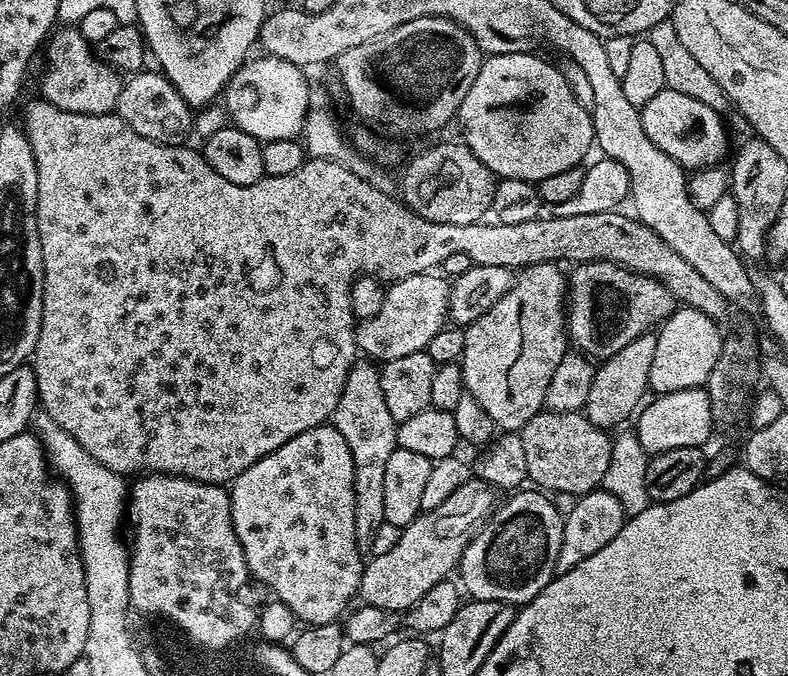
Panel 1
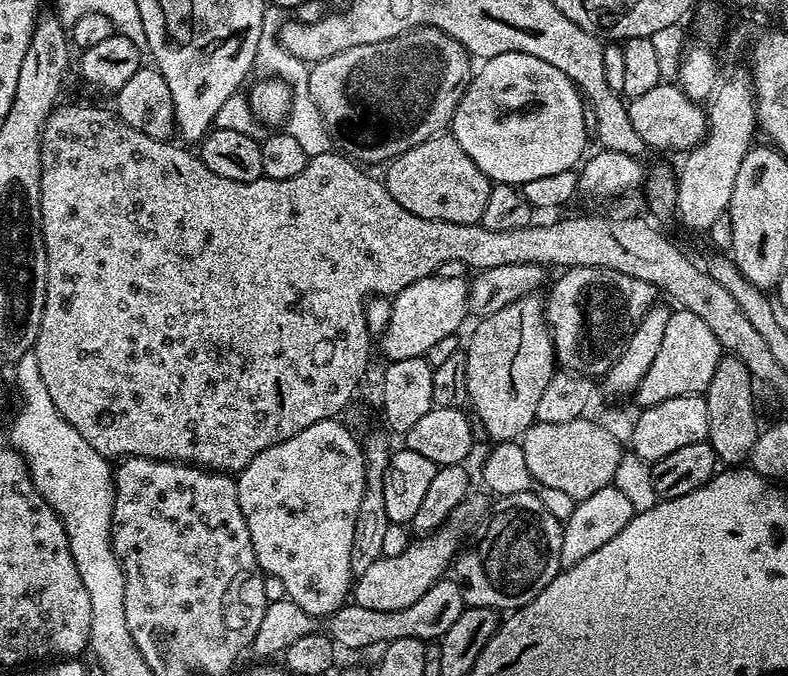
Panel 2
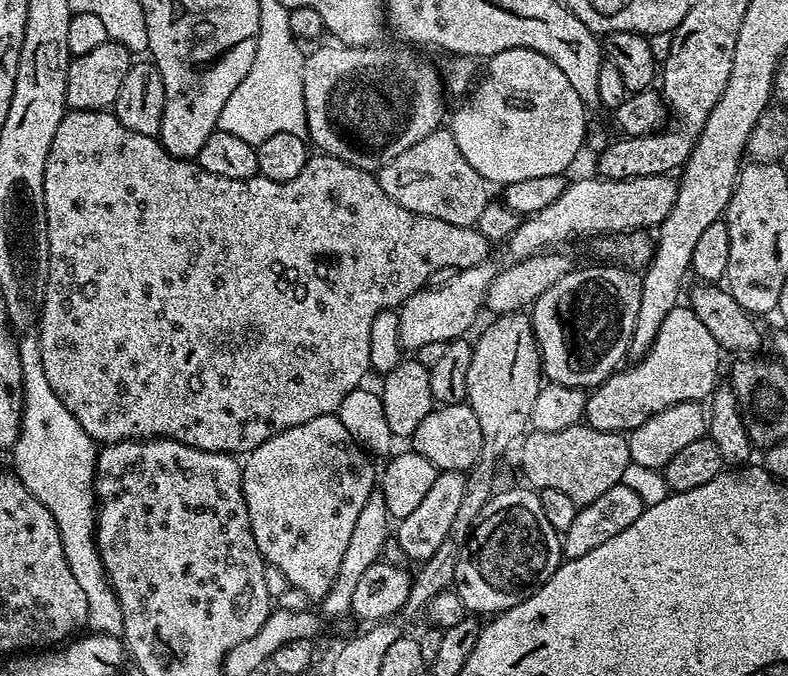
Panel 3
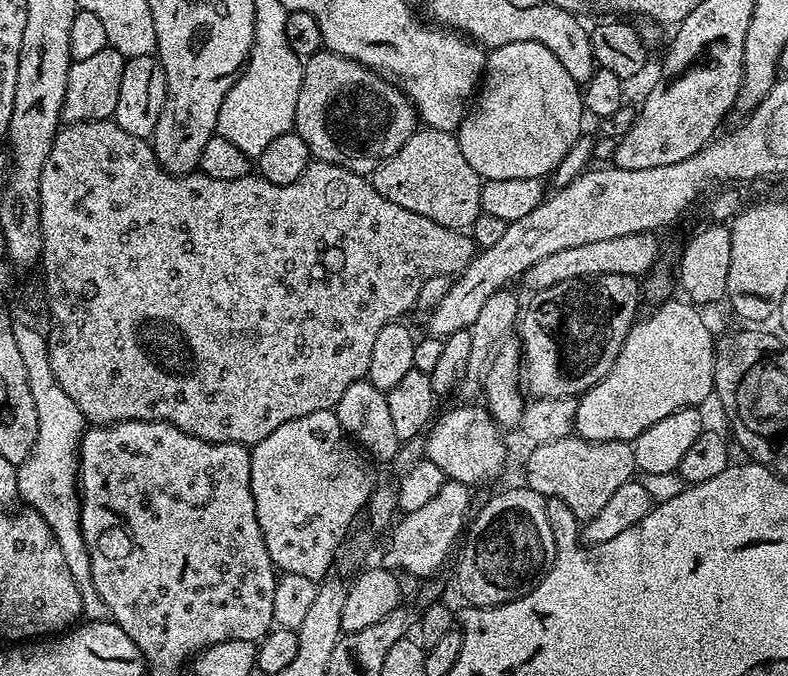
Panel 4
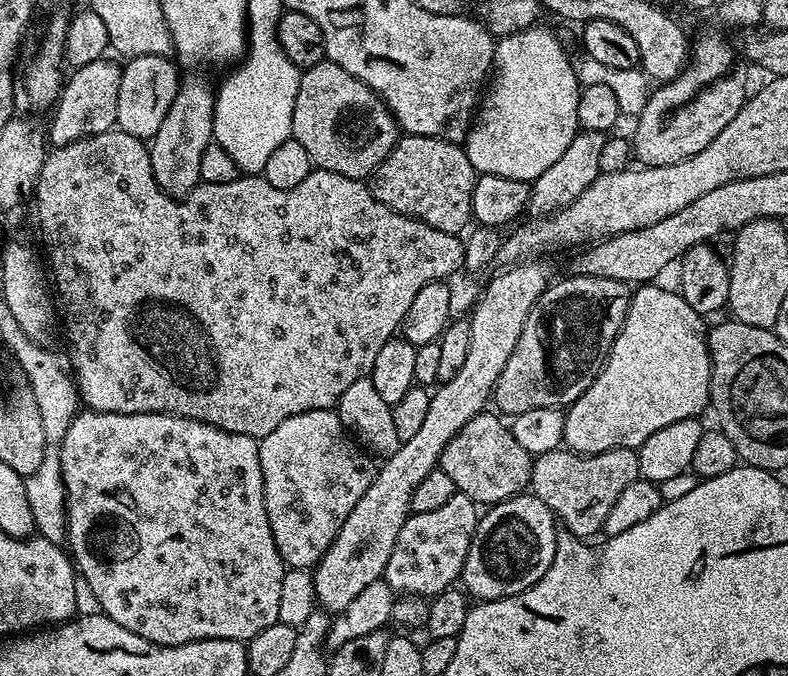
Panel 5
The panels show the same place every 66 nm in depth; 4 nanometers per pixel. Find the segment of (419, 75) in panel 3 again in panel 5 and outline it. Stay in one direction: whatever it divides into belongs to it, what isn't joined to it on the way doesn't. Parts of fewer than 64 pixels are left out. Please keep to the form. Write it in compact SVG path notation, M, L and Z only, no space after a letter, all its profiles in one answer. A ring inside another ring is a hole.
M325 58L301 71L291 139L306 149L316 168L364 180L390 154L398 139L398 129L391 110L370 86Z

